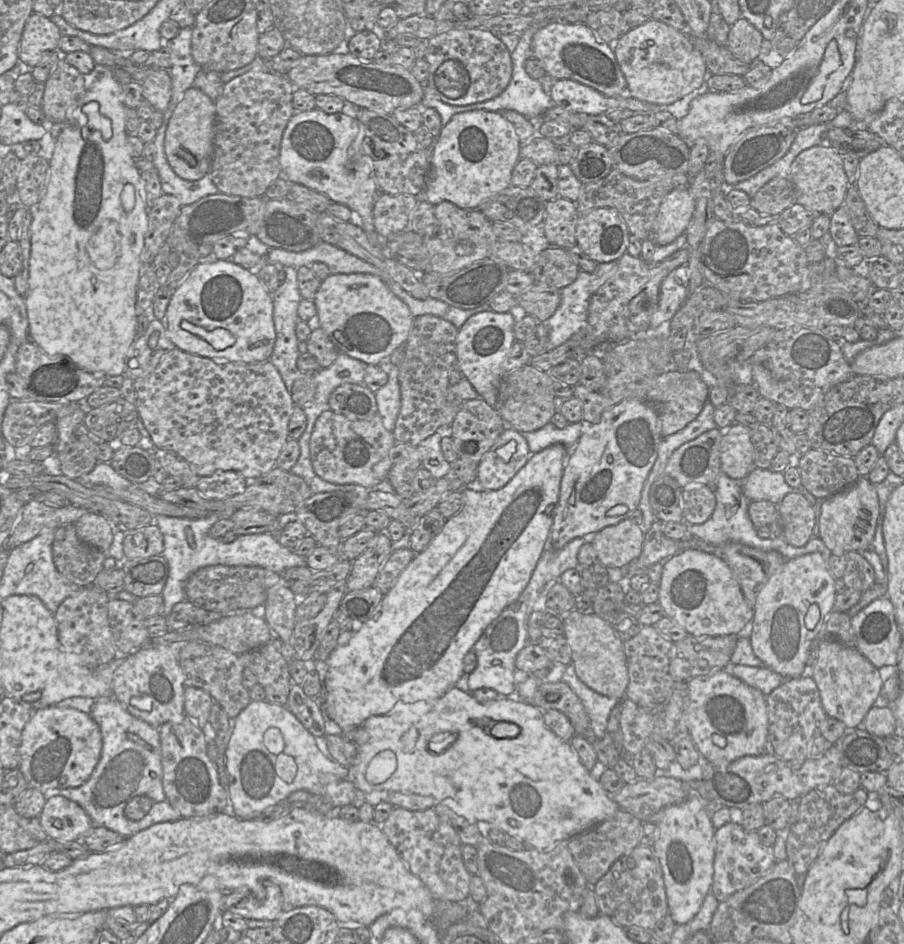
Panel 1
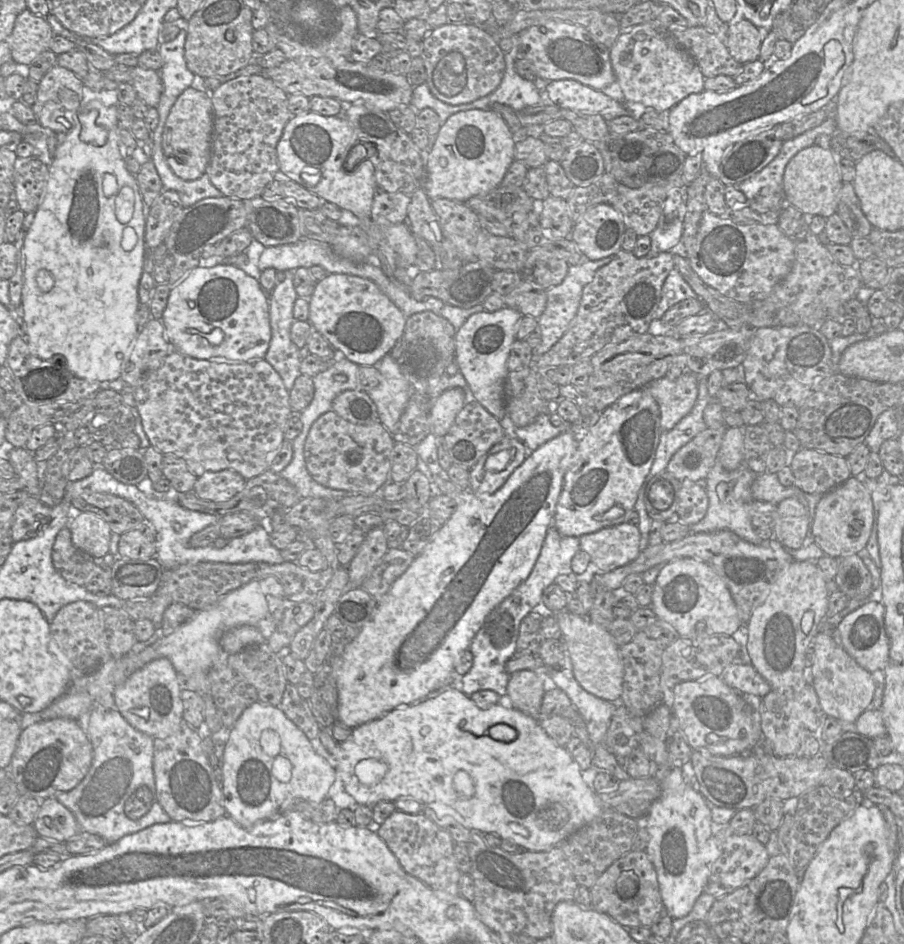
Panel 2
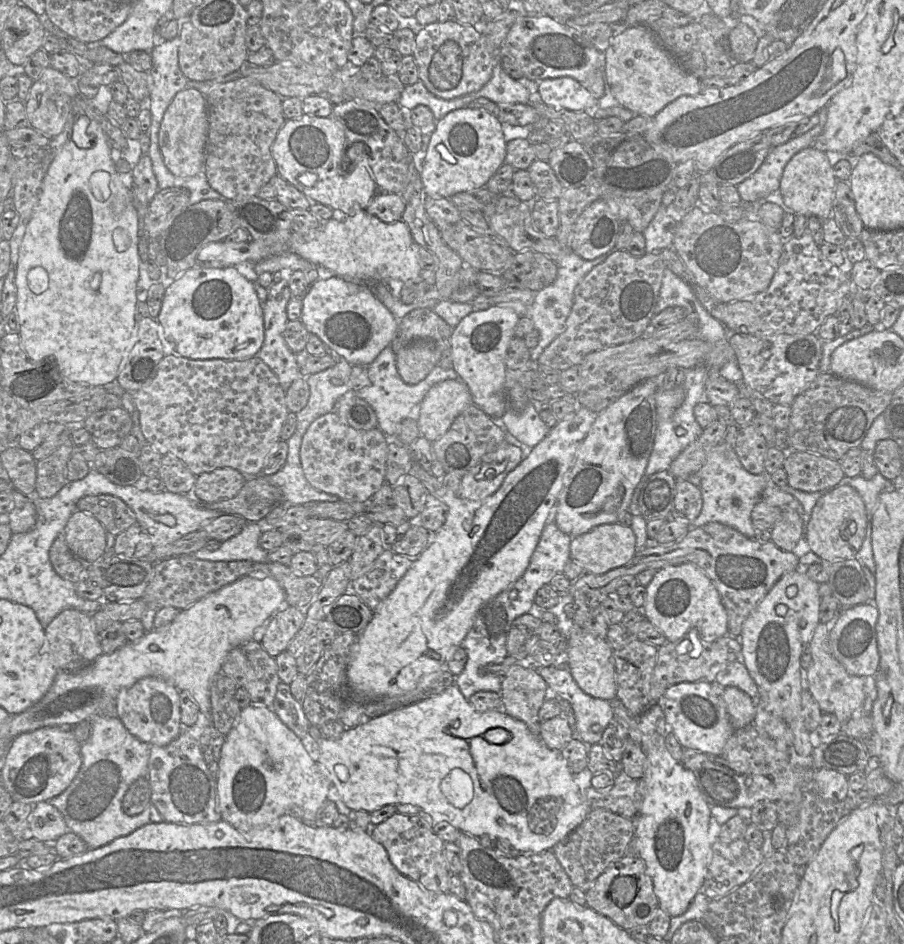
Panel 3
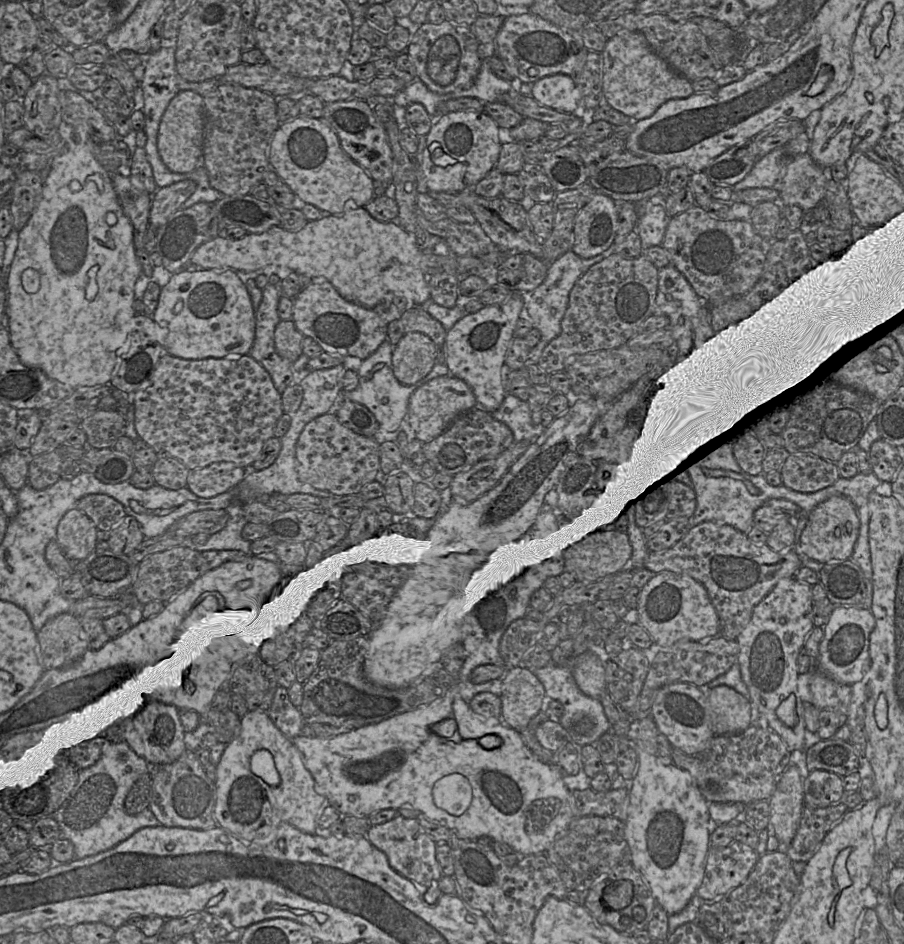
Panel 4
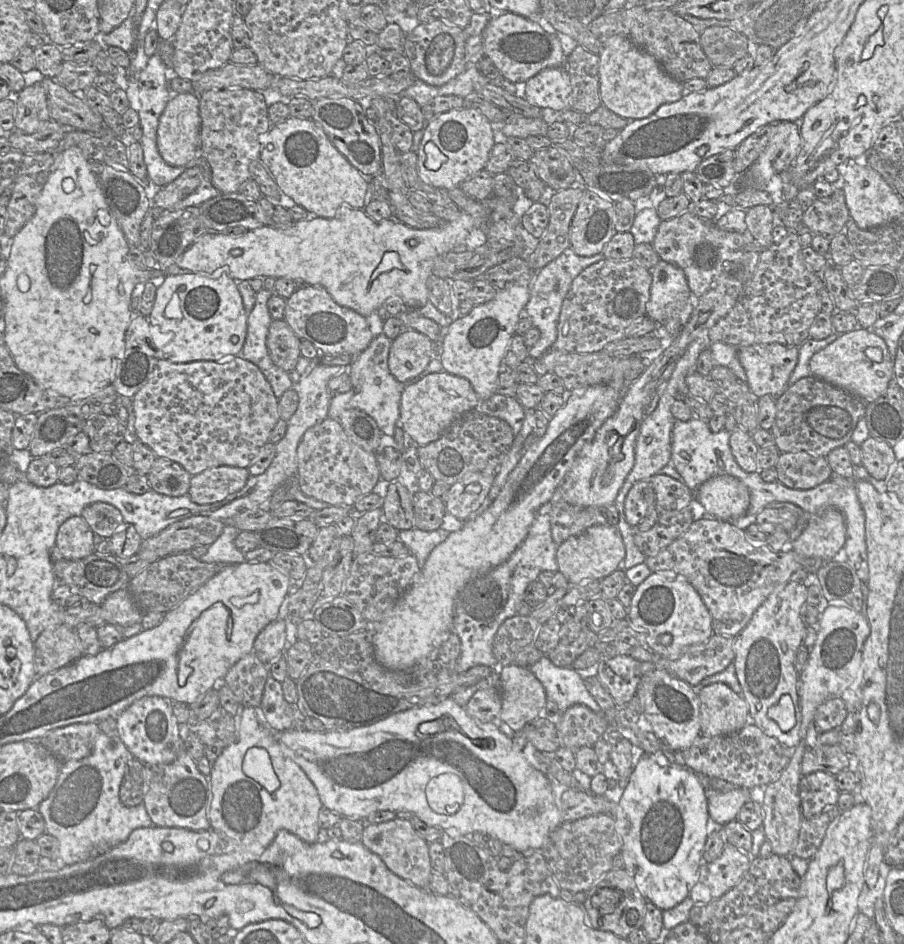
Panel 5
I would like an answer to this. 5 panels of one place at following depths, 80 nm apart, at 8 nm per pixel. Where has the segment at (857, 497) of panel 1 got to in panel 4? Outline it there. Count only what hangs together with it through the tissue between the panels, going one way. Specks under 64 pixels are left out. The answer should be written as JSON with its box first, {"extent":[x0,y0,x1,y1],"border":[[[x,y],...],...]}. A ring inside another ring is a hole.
{"extent":[797,496,860,564],"border":[[[832,496],[810,512],[806,527],[800,535],[797,553],[822,564],[850,559],[859,528],[860,520],[851,500],[844,496]]]}

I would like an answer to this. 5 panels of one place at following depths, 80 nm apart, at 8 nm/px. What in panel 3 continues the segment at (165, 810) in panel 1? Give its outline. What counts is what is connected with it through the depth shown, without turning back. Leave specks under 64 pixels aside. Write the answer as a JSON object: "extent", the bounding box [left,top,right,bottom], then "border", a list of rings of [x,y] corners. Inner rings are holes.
{"extent":[49,715,164,849],"border":[[[97,715],[91,719],[91,723],[92,733],[81,745],[80,770],[67,789],[49,802],[62,814],[69,831],[80,836],[89,849],[96,849],[144,825],[163,822],[164,818],[151,803],[140,814],[134,816],[127,815],[122,809],[123,797],[130,785],[140,777],[147,777],[150,745],[133,736],[118,717]]]}

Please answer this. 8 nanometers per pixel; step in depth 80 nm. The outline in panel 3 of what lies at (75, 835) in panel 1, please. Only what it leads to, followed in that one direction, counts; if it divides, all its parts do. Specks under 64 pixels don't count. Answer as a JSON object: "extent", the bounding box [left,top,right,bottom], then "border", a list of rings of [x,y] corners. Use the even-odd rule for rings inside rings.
{"extent":[28,801,68,843],"border":[[[49,801],[34,804],[29,817],[28,836],[45,843],[54,843],[68,831],[62,814]]]}

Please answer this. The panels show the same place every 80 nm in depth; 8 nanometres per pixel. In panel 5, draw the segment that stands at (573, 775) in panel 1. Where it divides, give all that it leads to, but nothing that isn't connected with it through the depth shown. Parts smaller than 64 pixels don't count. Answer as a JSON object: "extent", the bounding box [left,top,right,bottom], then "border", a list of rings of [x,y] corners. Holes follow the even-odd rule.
{"extent":[277,697,563,853],"border":[[[448,697],[437,704],[408,709],[371,725],[350,730],[312,732],[305,729],[292,728],[277,734],[278,740],[285,754],[301,767],[316,787],[323,807],[337,813],[342,818],[365,821],[371,813],[377,811],[409,811],[427,825],[437,827],[452,837],[457,837],[459,835],[469,836],[474,832],[480,832],[489,837],[499,839],[505,845],[510,845],[521,853],[539,851],[552,832],[563,823],[560,809],[558,808],[555,797],[552,793],[551,781],[543,772],[534,768],[527,762],[522,751],[513,743],[511,733],[503,728],[503,726],[497,726],[493,723],[484,723],[473,718],[467,713],[465,707],[458,705],[452,697]],[[443,773],[453,773],[457,775],[462,781],[464,787],[464,802],[458,812],[452,815],[435,812],[429,806],[426,797],[426,786],[428,782],[432,778]]]}

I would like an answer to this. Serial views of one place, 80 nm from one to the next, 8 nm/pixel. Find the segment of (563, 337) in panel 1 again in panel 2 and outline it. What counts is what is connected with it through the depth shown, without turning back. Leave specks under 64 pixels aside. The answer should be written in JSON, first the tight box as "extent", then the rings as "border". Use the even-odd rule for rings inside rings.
{"extent":[532,256,613,358],"border":[[[608,256],[600,260],[587,260],[578,265],[569,265],[568,272],[563,281],[546,290],[547,303],[544,312],[537,318],[537,329],[540,333],[541,339],[538,347],[532,350],[533,357],[538,358],[546,353],[568,330],[570,322],[575,317],[582,297],[583,288],[590,283],[596,271],[608,264],[613,256]]]}

